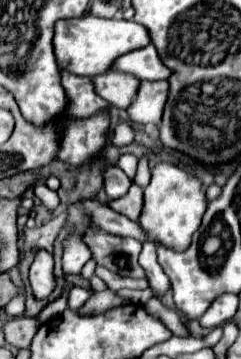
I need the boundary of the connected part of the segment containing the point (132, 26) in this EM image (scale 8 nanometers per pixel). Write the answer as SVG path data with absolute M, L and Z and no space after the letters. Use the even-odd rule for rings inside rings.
M76 17L56 23L56 35L54 35L54 53L58 59L58 65L72 71L74 75L84 77L96 77L112 69L114 61L120 55L126 55L130 51L142 49L150 43L148 29L140 23L126 21L126 19L98 19L98 17Z

